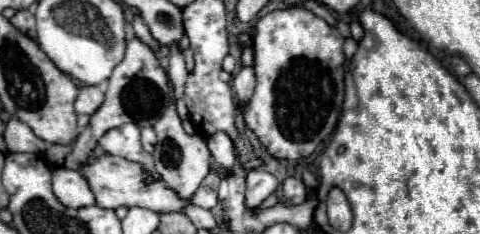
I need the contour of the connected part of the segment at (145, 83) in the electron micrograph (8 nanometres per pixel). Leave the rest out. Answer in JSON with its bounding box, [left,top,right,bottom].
[65,38,173,170]

